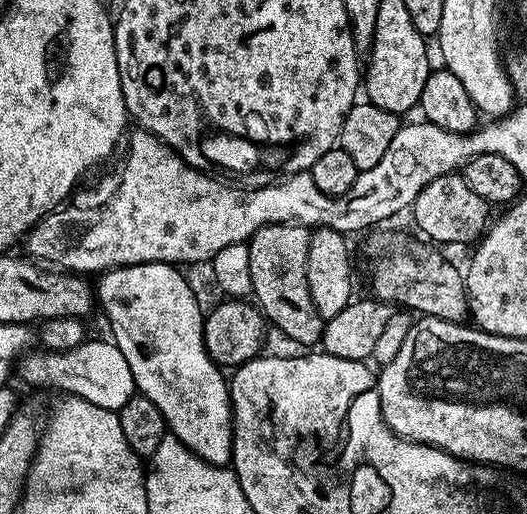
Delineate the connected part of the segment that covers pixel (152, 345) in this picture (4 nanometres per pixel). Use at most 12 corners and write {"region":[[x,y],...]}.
{"region":[[173,263],[101,272],[96,303],[135,388],[214,467],[228,379]]}

